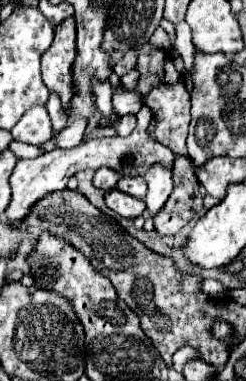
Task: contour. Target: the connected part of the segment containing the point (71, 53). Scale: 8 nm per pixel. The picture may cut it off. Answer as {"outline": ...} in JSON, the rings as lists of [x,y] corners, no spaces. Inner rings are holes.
{"outline":[[[67,17],[55,27],[55,39],[41,55],[41,75],[49,91],[59,93],[67,111],[71,99],[71,65],[75,59],[75,19]]]}

